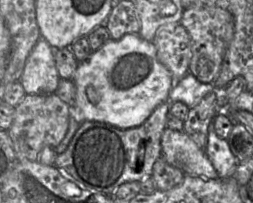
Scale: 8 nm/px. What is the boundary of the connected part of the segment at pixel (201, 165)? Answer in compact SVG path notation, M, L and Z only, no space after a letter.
M166 127L161 135L162 157L186 175L219 178L204 149L200 148L183 130Z

